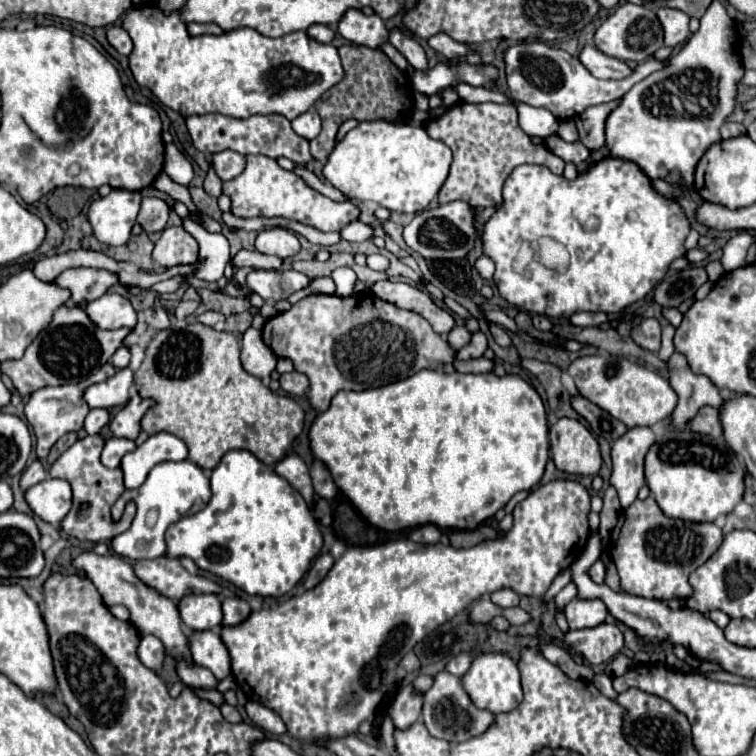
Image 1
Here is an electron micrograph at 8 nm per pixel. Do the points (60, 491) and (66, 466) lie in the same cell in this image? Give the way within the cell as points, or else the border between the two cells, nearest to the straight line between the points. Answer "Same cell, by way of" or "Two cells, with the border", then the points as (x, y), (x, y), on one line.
Two cells, with the border (49, 476), (67, 481), (70, 484), (73, 495), (71, 509), (66, 513), (66, 516), (60, 521), (58, 526)

